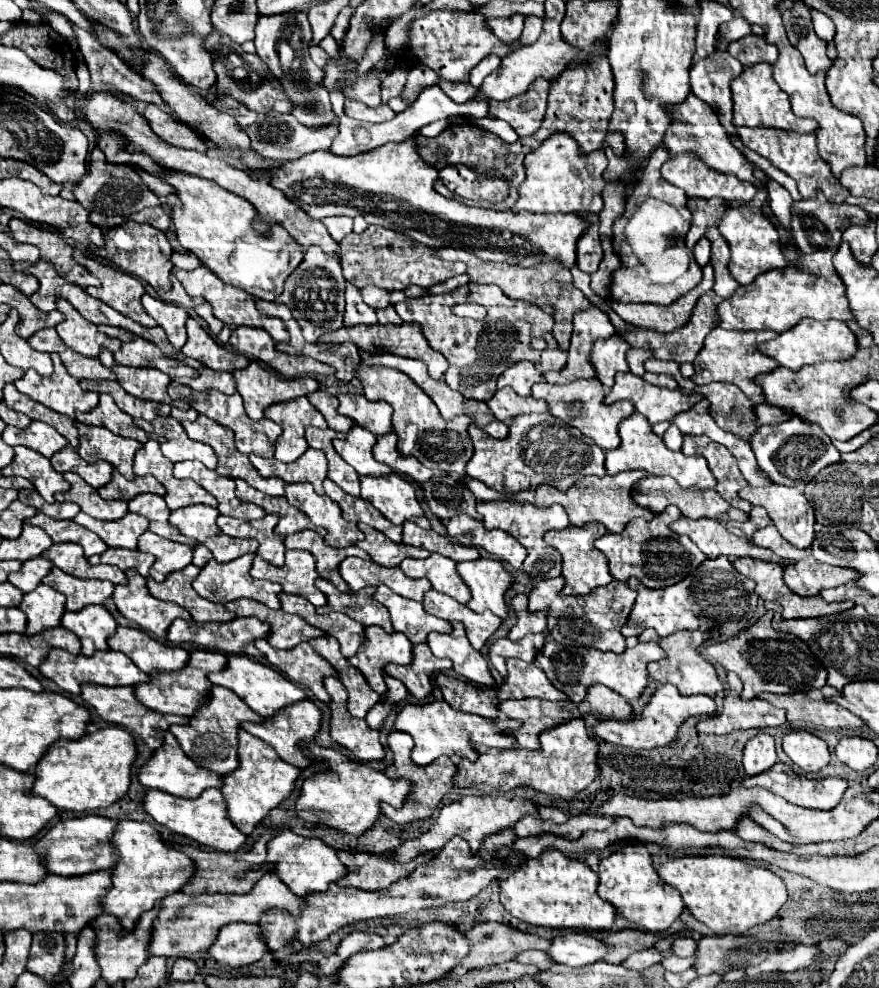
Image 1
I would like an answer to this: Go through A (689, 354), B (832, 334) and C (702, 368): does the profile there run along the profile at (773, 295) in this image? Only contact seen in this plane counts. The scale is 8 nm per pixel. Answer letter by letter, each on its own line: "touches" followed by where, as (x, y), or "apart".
A: touches (718, 313)
B: touches (815, 319)
C: touches (736, 329)

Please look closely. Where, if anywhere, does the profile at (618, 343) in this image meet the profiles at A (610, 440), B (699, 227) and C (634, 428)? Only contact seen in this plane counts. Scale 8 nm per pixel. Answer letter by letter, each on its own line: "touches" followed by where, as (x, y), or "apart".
A: touches (601, 382)
B: apart
C: apart

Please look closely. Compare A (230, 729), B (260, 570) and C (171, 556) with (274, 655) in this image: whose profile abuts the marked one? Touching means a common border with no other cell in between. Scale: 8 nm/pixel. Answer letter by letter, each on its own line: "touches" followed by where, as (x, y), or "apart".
A: apart
B: apart
C: apart

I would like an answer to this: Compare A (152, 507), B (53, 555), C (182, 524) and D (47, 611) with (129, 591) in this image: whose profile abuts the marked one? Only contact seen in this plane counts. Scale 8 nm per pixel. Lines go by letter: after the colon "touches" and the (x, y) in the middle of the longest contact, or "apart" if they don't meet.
A: apart
B: touches (124, 583)
C: apart
D: apart

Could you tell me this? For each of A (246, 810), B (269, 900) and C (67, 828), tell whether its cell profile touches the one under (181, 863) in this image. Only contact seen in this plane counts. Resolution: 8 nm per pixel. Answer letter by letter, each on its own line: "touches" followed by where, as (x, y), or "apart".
A: apart
B: touches (168, 894)
C: touches (113, 846)

